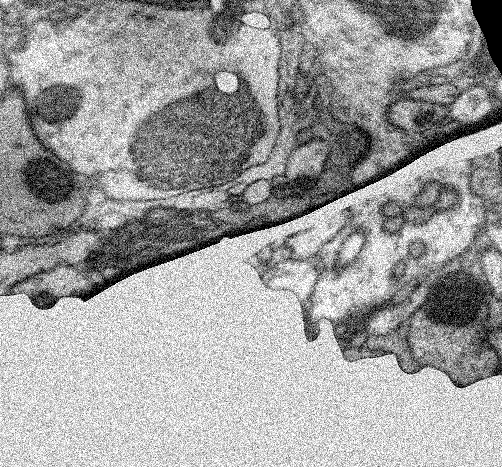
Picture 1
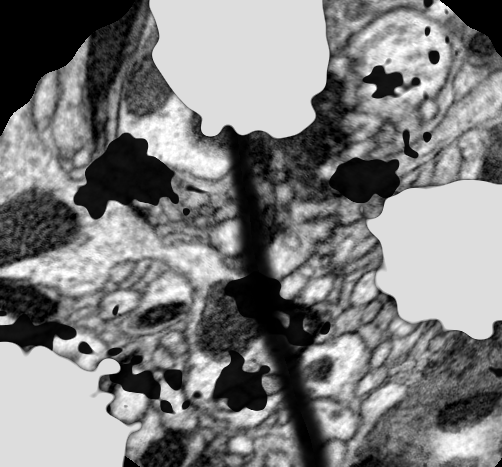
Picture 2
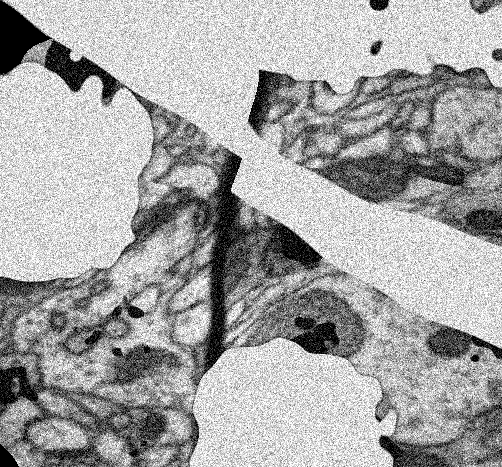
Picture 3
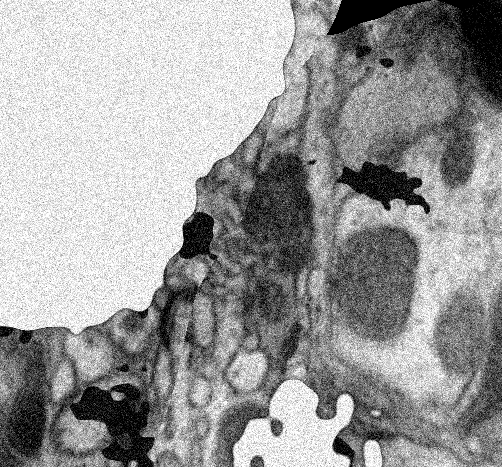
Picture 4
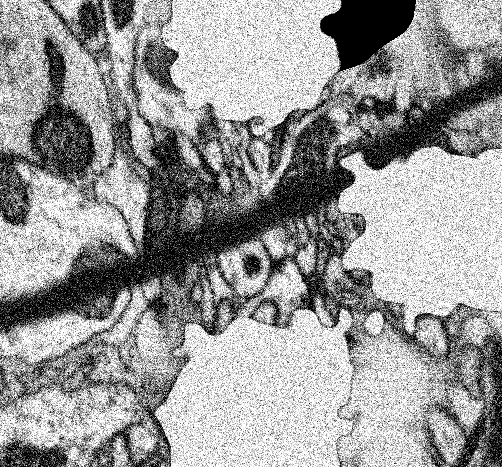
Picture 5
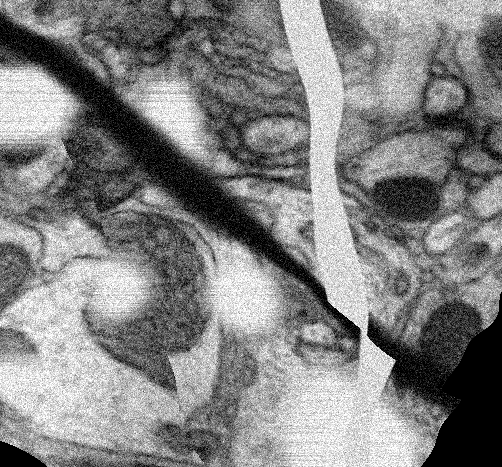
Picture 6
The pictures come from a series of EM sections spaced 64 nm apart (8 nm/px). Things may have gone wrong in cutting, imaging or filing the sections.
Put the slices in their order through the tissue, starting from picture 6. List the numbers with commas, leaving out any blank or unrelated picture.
6, 5, 1, 3, 4, 2

